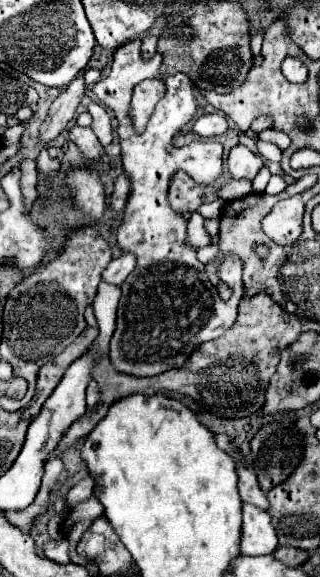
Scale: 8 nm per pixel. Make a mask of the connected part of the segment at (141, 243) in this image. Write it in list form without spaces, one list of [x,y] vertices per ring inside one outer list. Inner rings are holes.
[[[140,38],[122,44],[114,52],[110,74],[92,86],[92,92],[116,114],[124,172],[132,180],[124,220],[118,228],[118,244],[122,250],[134,252],[138,264],[122,284],[116,330],[110,342],[110,360],[116,370],[134,376],[156,376],[182,366],[194,348],[222,336],[226,328],[234,324],[238,302],[244,294],[234,292],[228,302],[218,296],[216,286],[206,276],[206,266],[196,258],[198,248],[186,244],[188,220],[174,212],[168,202],[170,180],[178,170],[188,172],[202,185],[216,182],[222,176],[223,146],[219,142],[193,141],[180,148],[172,144],[172,138],[196,116],[198,102],[190,76],[184,72],[166,76],[166,96],[156,104],[148,128],[144,134],[132,132],[128,98],[138,82],[158,76],[158,56],[160,52],[144,62],[140,58]]]

